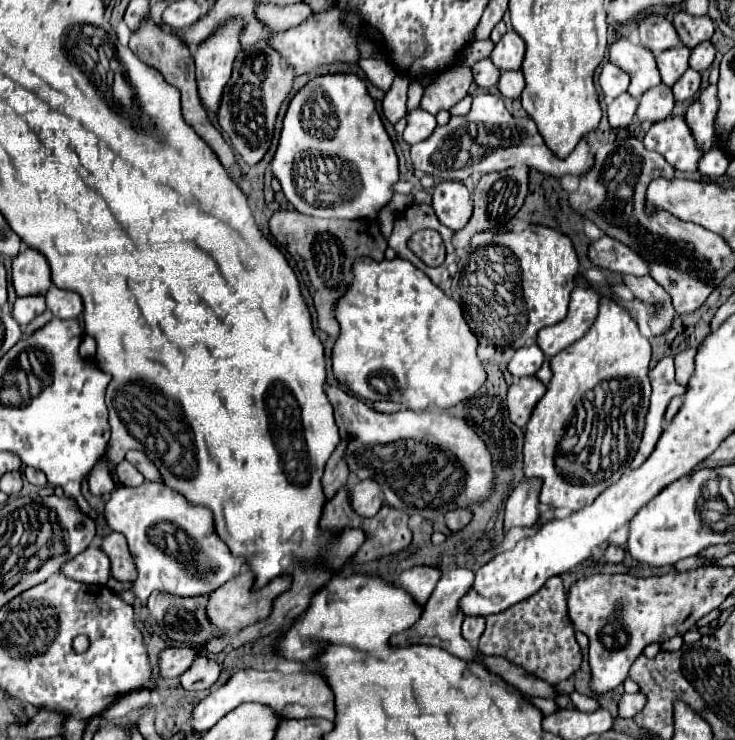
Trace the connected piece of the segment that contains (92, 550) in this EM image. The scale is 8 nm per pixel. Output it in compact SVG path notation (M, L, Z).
M91 544L87 550L77 554L73 560L65 562L63 568L59 568L59 572L83 584L105 586L107 580L111 578L111 564L109 564L107 554L97 544Z

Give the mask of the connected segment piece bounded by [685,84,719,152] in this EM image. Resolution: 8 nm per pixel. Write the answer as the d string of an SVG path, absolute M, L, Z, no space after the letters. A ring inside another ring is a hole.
M709 84L701 94L699 98L687 108L687 124L699 144L699 148L703 152L709 152L711 150L711 138L713 138L713 122L715 122L715 116L717 116L717 108L719 108L719 102L717 102L717 88L713 84Z

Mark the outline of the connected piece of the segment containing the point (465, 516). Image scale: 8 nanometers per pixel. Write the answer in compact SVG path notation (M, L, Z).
M459 508L459 510L451 510L445 516L445 524L449 526L451 532L459 532L461 528L465 528L473 518L473 512L469 508Z

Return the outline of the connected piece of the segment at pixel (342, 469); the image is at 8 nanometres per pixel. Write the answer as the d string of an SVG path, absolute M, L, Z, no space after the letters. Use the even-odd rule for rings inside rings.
M341 440L341 444L335 448L335 452L331 454L329 462L325 464L325 472L323 472L323 494L325 494L325 502L329 502L335 492L339 492L339 488L343 488L347 484L347 464L343 462L341 454L345 448L345 440Z

